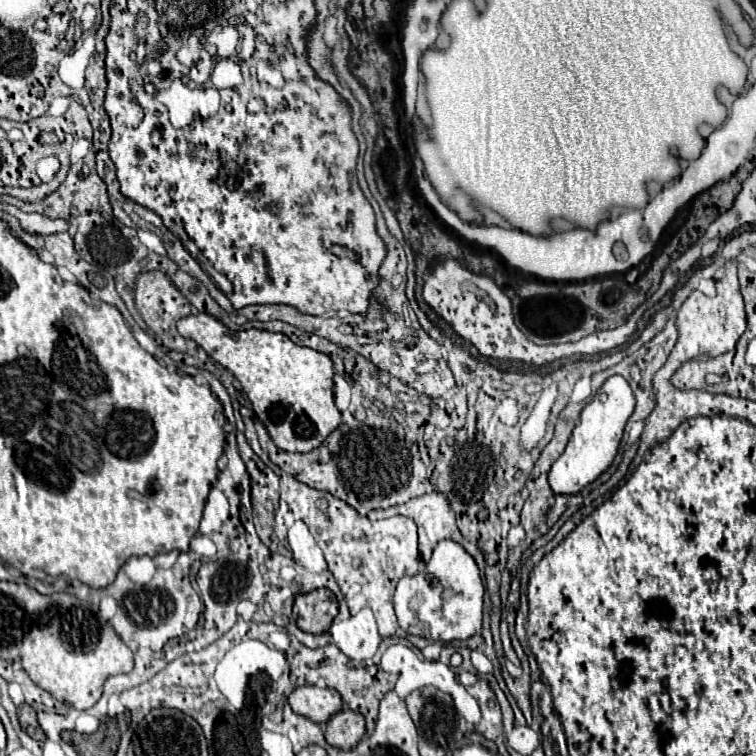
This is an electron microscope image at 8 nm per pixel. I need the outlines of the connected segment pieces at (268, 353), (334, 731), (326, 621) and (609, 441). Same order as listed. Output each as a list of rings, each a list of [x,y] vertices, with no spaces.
[[[209,314],[181,318],[177,330],[183,338],[195,340],[215,362],[233,372],[277,448],[299,454],[311,452],[341,424],[341,412],[333,396],[335,368],[327,354],[297,346],[283,334],[267,330],[251,328],[233,332]]]
[[[341,710],[333,714],[327,722],[325,740],[341,750],[351,750],[357,746],[361,736],[365,734],[365,720],[359,712],[353,710]]]
[[[327,588],[313,590],[309,594],[297,594],[295,614],[297,614],[297,626],[303,632],[323,634],[329,630],[333,618],[338,614],[337,598]]]
[[[611,376],[601,392],[583,408],[581,420],[573,430],[573,436],[565,448],[565,452],[553,462],[549,470],[549,486],[553,494],[579,494],[585,486],[597,480],[615,460],[617,448],[625,430],[629,416],[635,410],[635,396],[629,382],[623,376]]]

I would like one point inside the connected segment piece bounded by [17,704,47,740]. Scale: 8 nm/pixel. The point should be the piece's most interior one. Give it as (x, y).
(27, 717)

